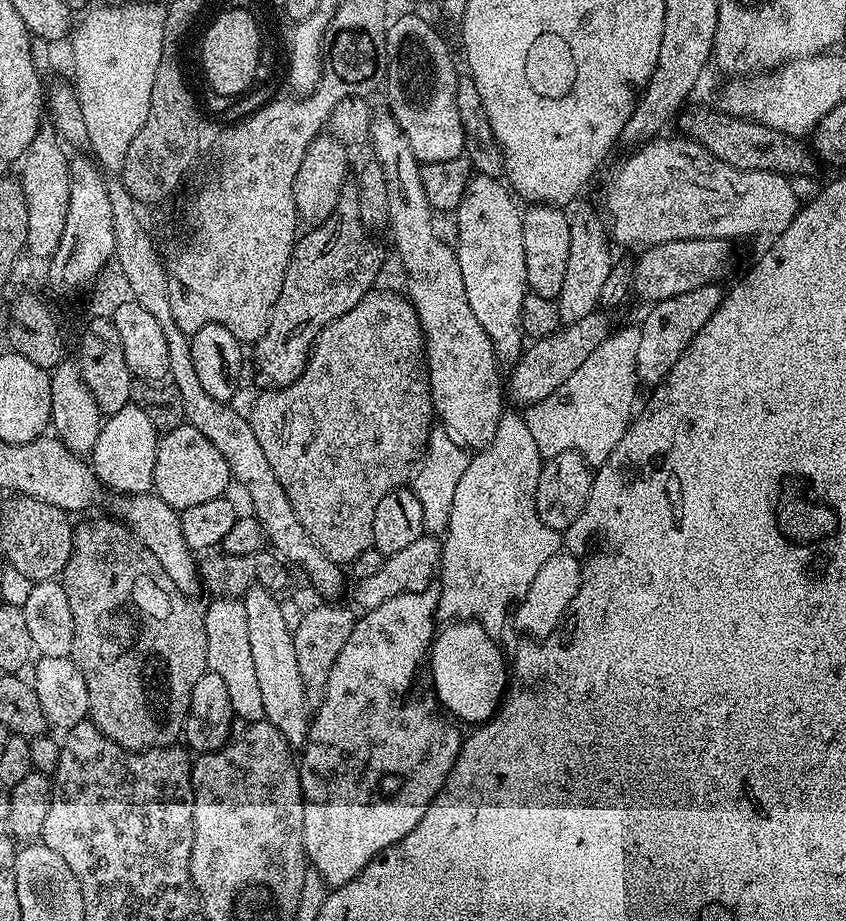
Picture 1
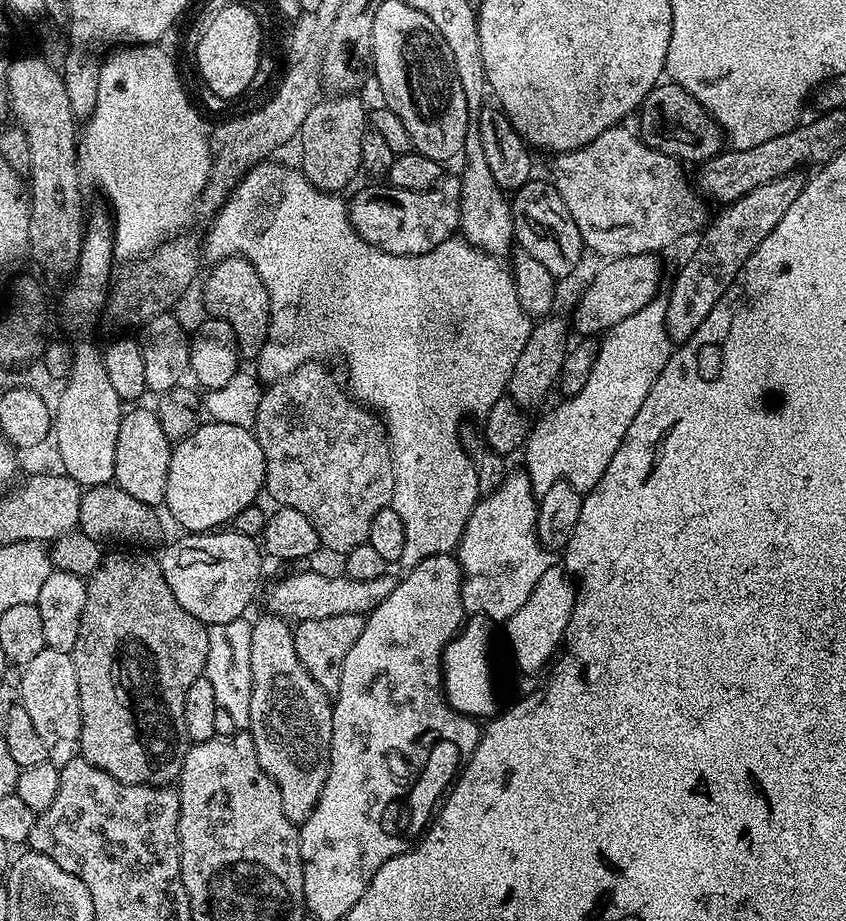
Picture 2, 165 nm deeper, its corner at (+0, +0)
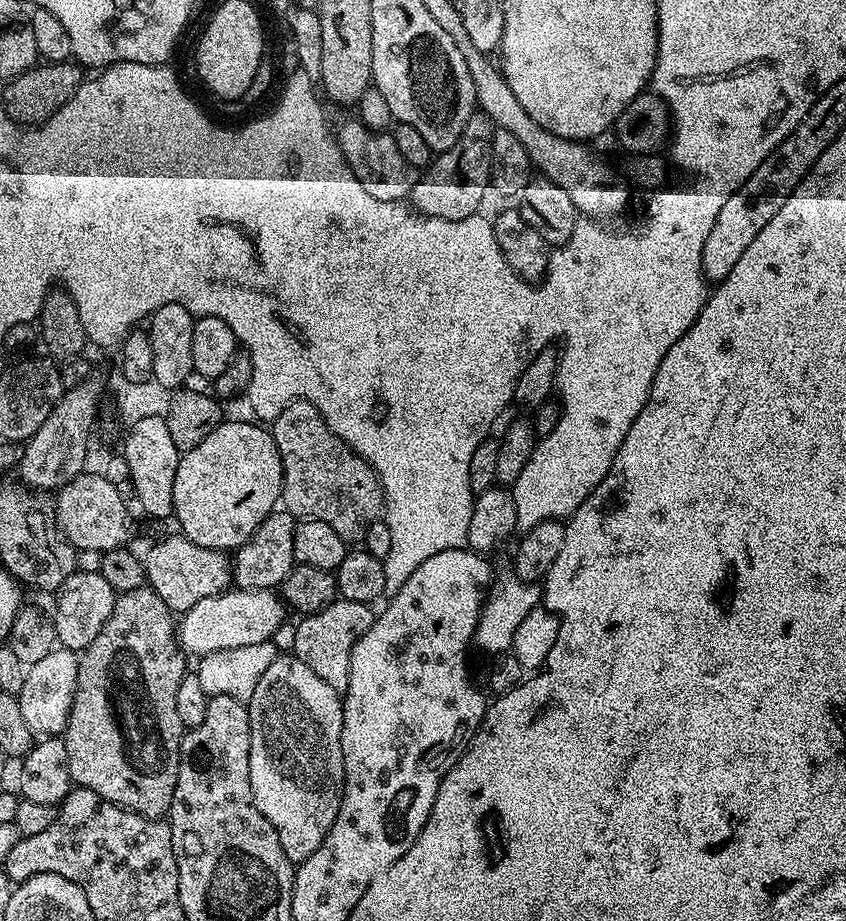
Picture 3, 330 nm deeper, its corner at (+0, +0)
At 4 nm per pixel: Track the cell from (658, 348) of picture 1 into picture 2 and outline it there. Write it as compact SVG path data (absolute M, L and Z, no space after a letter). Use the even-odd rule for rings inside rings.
M799 171L786 174L782 178L774 178L774 182L766 182L766 186L758 186L758 190L750 190L733 204L721 207L720 213L711 217L710 223L699 233L700 241L696 249L688 256L688 261L680 268L676 281L672 284L672 293L666 296L666 330L673 345L685 344L706 322L706 314L714 310L714 302L726 294L726 290L734 282L734 278L742 270L746 258L758 250L762 238L782 222L786 210L802 194L805 177Z

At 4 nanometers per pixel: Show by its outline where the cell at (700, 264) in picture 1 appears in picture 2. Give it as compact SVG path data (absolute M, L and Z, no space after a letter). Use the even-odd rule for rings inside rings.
M657 253L617 256L606 261L593 276L580 296L571 317L573 331L584 336L601 335L613 328L618 322L636 314L659 295L662 280L661 257Z

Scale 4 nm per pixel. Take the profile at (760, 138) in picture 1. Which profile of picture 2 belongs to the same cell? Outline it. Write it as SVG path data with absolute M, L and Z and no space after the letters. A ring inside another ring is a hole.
M671 82L657 84L640 103L639 116L638 135L644 144L678 161L699 166L705 160L725 151L726 137L720 123L704 109L698 98L691 96L679 84Z

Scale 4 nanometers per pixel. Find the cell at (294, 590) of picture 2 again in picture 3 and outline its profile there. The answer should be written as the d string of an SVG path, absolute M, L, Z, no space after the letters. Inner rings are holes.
M236 588L220 593L218 596L202 598L202 602L194 602L190 610L186 610L178 620L178 639L181 649L189 657L209 656L223 648L238 646L258 646L258 642L266 642L275 637L275 632L284 624L286 605L275 591L267 588Z

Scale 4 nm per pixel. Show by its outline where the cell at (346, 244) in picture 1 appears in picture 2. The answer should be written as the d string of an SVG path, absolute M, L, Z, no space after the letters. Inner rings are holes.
M445 175L432 188L402 190L391 186L364 188L348 204L354 230L375 248L390 254L417 256L453 239L460 226L460 177Z

